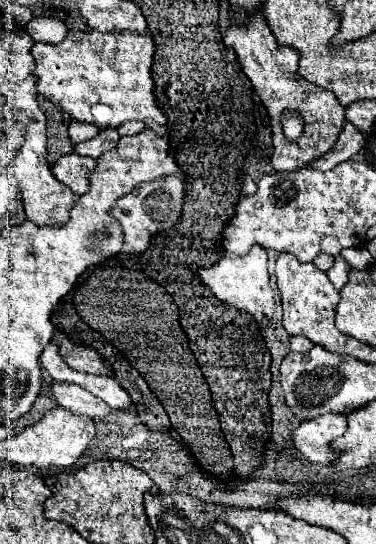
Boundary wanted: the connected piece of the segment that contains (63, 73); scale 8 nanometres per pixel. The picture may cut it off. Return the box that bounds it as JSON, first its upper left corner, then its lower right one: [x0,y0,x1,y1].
[32,31,166,129]

